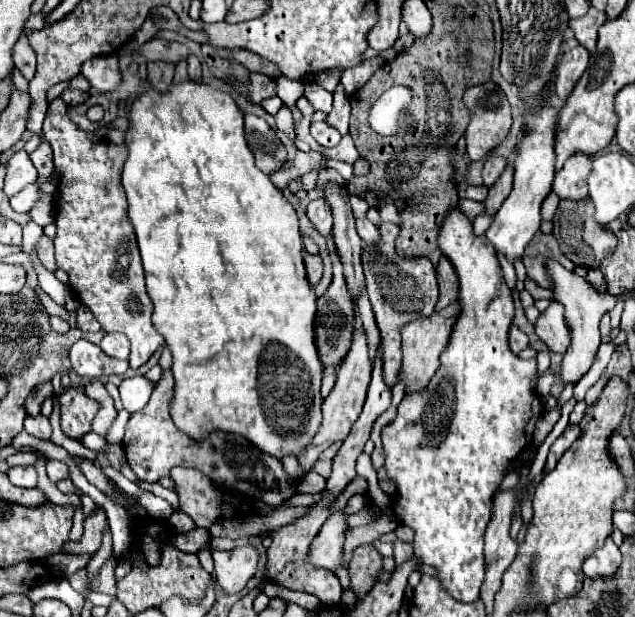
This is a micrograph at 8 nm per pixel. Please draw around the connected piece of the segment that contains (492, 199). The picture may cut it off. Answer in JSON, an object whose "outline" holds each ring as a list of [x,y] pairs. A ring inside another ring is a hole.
{"outline":[[[513,166],[505,168],[503,174],[497,178],[497,182],[489,188],[487,200],[483,202],[483,204],[485,204],[485,214],[497,214],[499,206],[501,206],[501,204],[505,202],[505,198],[509,196],[511,186],[513,186]]]}

